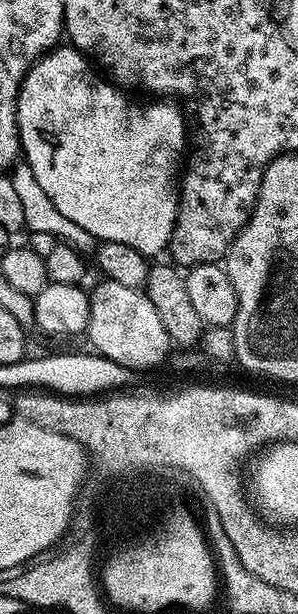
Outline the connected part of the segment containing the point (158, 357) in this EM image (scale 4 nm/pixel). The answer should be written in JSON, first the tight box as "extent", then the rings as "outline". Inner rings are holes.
{"extent":[88,280,172,372],"outline":[[[102,280],[95,290],[89,291],[89,298],[88,335],[95,346],[91,347],[99,355],[135,372],[150,370],[167,361],[172,350],[170,337],[164,332],[164,324],[160,324],[160,316],[156,316],[156,308],[152,308],[141,289],[124,288],[124,284]]]}

